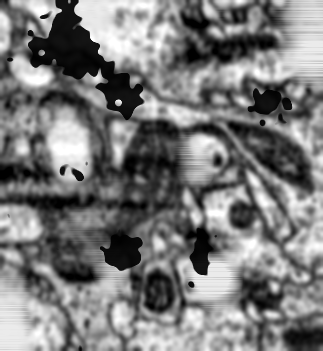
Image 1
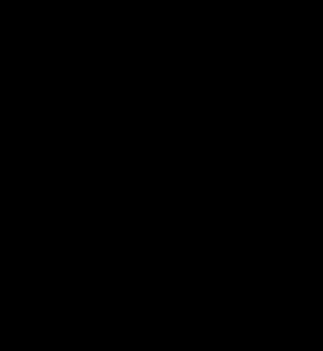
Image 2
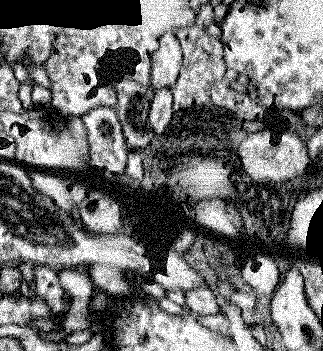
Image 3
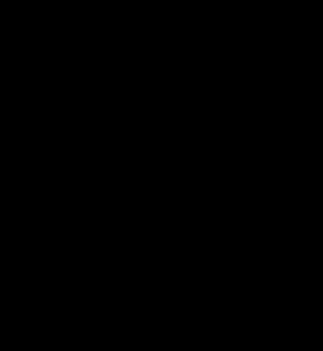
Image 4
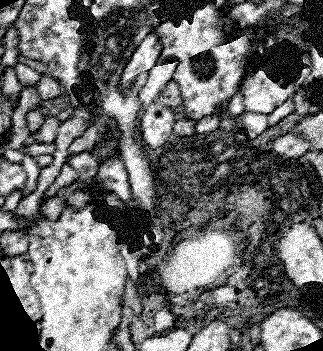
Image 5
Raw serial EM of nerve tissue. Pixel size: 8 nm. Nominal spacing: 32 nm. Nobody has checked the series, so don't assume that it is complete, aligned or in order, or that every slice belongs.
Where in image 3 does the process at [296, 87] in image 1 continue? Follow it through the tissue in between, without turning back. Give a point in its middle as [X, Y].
[9, 279]

